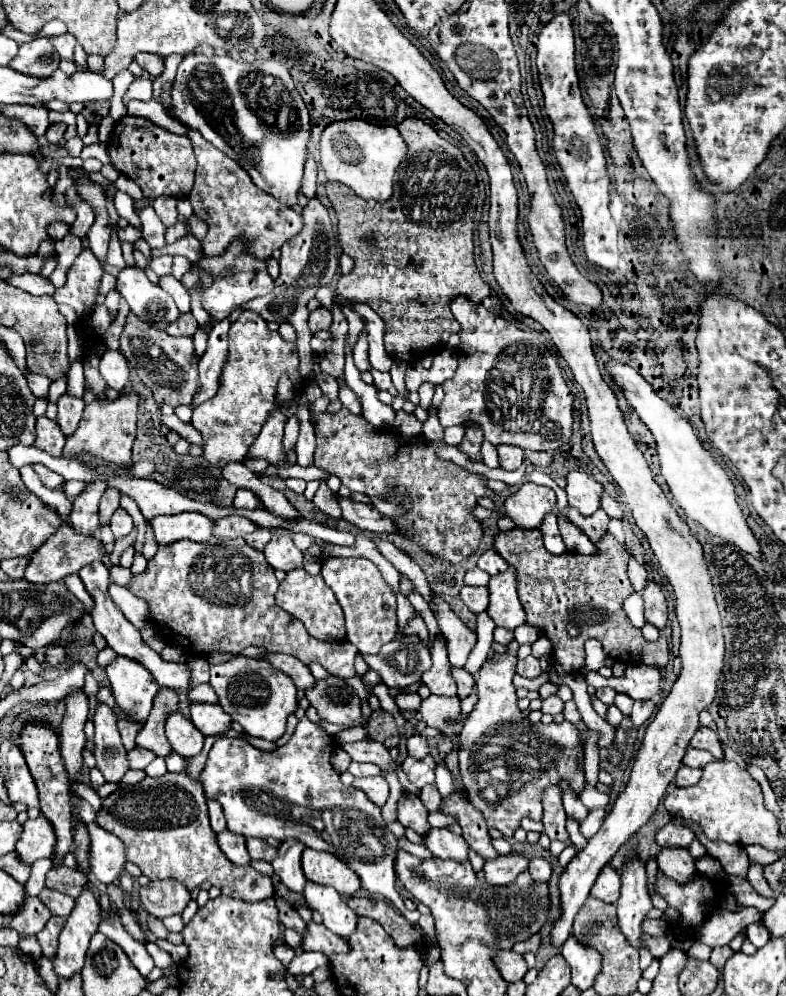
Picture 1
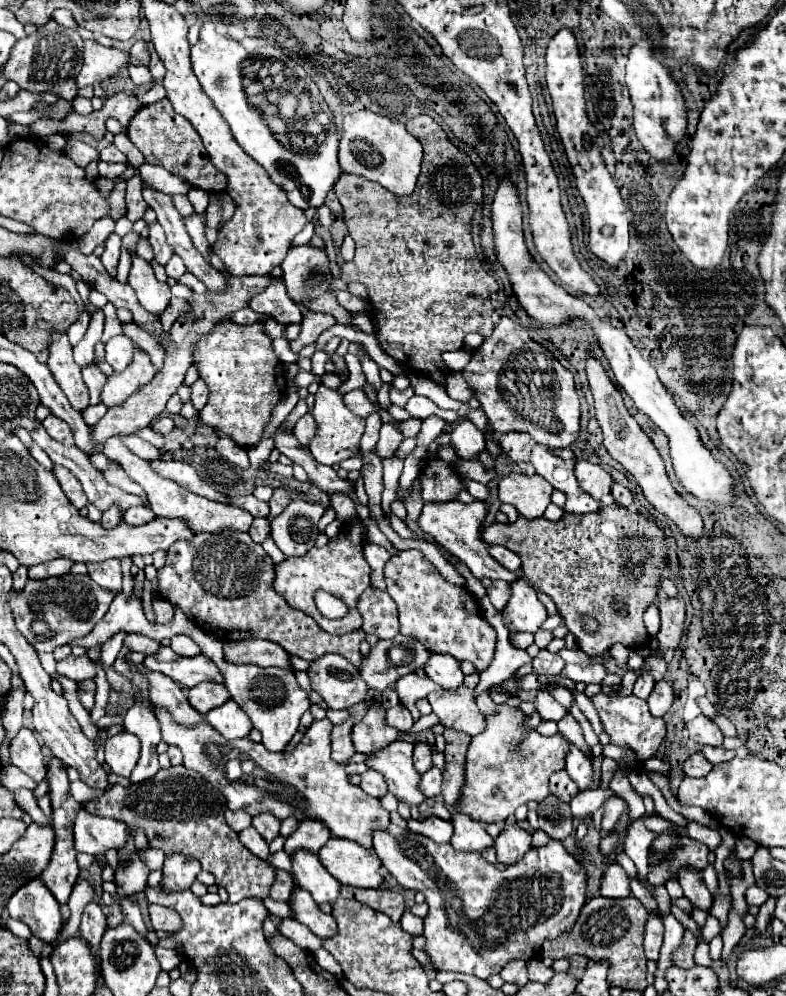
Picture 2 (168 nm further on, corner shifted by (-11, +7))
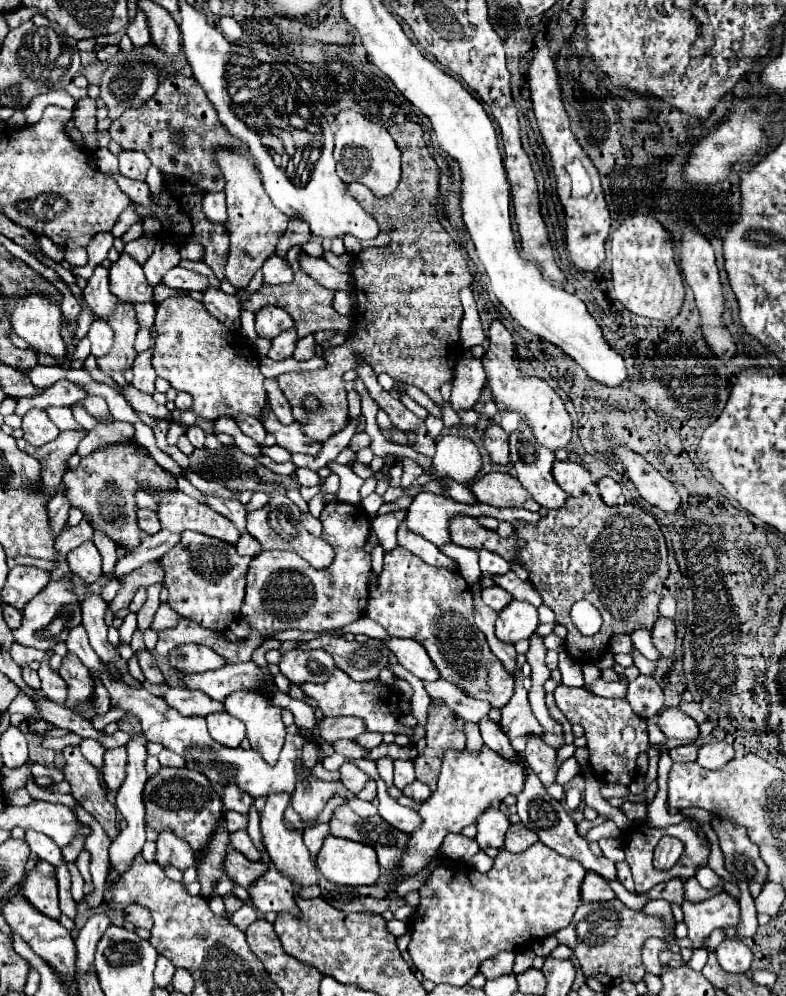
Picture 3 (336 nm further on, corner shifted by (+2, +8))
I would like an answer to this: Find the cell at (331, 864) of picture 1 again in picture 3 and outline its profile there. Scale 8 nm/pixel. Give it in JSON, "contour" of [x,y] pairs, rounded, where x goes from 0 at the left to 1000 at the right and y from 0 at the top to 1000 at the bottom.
{"contour":[[[419,838],[403,858],[413,883],[431,889],[477,889],[485,881],[480,856],[472,848]]]}

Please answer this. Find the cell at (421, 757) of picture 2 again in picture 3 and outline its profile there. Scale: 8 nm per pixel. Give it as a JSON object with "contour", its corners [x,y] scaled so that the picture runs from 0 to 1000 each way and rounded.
{"contour":[[[505,762],[503,764],[503,790],[505,792],[515,792],[520,786],[528,784],[528,772],[525,772],[525,766],[523,764],[513,764],[513,762]]]}

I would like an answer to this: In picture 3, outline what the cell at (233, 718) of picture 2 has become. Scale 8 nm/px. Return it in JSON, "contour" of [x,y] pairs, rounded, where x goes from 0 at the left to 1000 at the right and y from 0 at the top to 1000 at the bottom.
{"contour":[[[291,716],[263,718],[263,728],[266,728],[266,738],[279,748],[304,750],[307,744],[312,742],[312,728],[307,728],[307,724],[302,724]]]}

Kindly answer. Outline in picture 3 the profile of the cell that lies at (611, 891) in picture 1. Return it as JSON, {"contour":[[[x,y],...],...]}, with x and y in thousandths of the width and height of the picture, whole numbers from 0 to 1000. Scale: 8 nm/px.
{"contour":[[[749,874],[742,889],[739,889],[739,903],[744,907],[762,907],[762,905],[777,905],[782,903],[780,893],[775,891],[775,885],[770,885],[765,879]]]}

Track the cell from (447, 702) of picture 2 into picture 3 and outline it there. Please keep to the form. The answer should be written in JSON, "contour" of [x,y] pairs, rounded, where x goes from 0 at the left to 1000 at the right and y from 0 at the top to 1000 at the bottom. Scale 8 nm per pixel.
{"contour":[[[592,726],[592,738],[594,738],[594,746],[597,746],[599,756],[609,756],[615,752],[609,730],[604,726]]]}

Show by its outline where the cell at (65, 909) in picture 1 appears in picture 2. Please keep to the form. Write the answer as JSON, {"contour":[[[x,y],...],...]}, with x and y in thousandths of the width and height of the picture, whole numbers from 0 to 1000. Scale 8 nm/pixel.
{"contour":[[[115,906],[107,916],[104,916],[104,928],[102,928],[102,938],[117,948],[117,956],[125,962],[125,946],[135,934],[135,920],[130,912],[122,906]]]}

